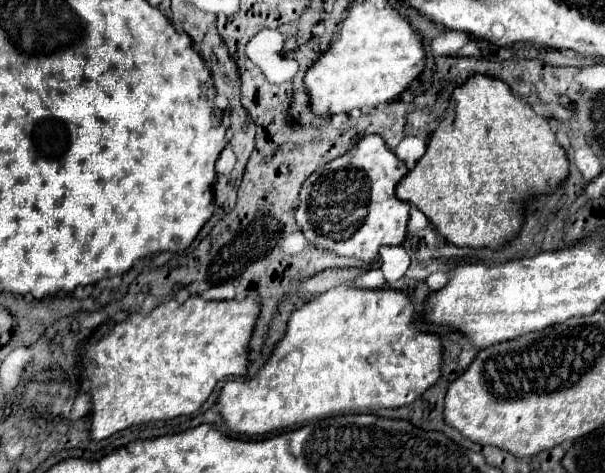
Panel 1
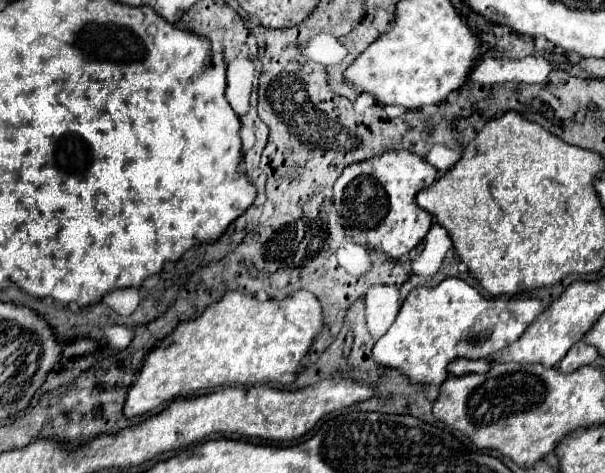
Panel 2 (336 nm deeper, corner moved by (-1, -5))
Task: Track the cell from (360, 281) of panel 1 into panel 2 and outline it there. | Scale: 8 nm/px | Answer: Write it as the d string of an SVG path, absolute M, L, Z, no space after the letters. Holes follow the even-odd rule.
M446 277L440 285L436 287L416 287L408 293L406 301L400 307L400 313L396 321L390 325L386 335L382 335L374 349L372 357L376 363L382 363L384 367L394 367L400 369L410 381L414 383L434 383L440 385L448 377L448 363L454 361L456 357L466 357L466 359L482 359L490 357L492 353L512 345L520 335L526 331L538 315L546 311L546 301L538 297L486 297L480 295L474 287L470 287L466 281L456 279L456 277Z

